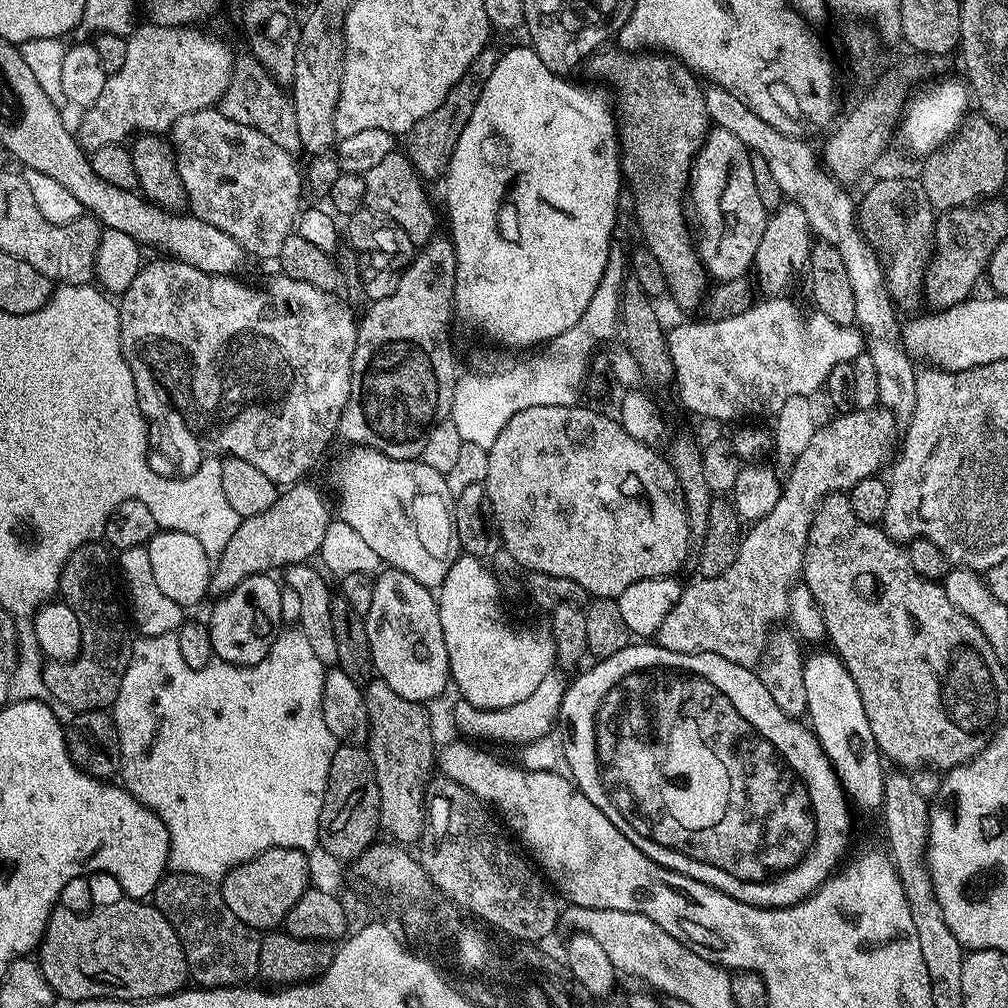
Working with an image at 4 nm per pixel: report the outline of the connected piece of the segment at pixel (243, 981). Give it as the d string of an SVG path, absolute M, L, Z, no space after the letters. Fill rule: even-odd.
M172 872L165 875L156 887L154 903L157 910L170 922L170 926L174 926L182 942L188 963L188 975L193 985L201 988L239 988L251 985L259 977L258 954L261 933L257 929L246 926L246 922L242 922L242 918L238 918L234 910L226 906L219 887L213 881L203 880L185 872Z

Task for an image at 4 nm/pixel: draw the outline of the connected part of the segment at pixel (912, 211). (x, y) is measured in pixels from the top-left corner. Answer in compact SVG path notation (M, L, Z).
M902 178L884 180L873 183L863 200L857 207L857 223L868 243L883 258L885 267L885 280L888 283L888 293L901 313L912 312L922 304L924 295L924 270L930 259L936 239L937 209L932 207L930 198L926 198L926 190L921 186L919 179Z

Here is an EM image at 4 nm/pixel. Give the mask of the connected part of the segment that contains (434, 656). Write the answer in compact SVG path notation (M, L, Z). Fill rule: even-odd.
M397 568L384 570L375 582L374 602L370 602L370 610L363 617L375 675L402 698L427 705L428 700L442 695L444 687L449 687L452 675L436 596L433 589L414 582L410 574L402 574Z

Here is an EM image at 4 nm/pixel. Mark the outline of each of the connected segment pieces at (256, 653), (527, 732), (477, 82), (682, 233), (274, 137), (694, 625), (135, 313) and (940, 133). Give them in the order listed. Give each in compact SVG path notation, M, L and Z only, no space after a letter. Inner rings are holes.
M271 575L251 576L234 590L215 601L212 617L206 620L215 659L231 664L251 666L262 662L282 631L281 585L272 581Z
M552 667L542 678L542 683L531 692L522 702L514 702L514 706L501 708L479 708L463 698L457 699L457 704L452 708L452 716L456 724L468 736L482 736L490 740L502 740L506 744L523 746L534 742L538 738L549 735L552 727L557 727L560 718L560 707L564 691L569 686L569 681L559 672L559 667Z
M489 46L470 62L470 70L454 82L450 94L446 94L442 106L434 110L434 114L426 114L422 122L418 122L406 134L408 148L406 155L425 181L439 181L447 173L450 158L454 154L454 146L458 146L458 138L462 138L462 130L466 130L466 122L470 122L470 114L474 114L474 106L478 106L478 98L482 98L482 90L486 90L486 82L490 82L490 74L494 74L494 66L498 66L501 53ZM440 176L440 177L439 177Z
M659 50L624 51L612 60L592 60L592 78L602 76L616 87L620 166L623 179L632 183L643 247L658 258L673 302L680 308L701 307L710 277L700 261L685 205L680 203L685 203L690 188L692 161L710 131L704 88L691 68Z
M245 56L245 60L235 61L232 81L226 94L220 99L219 112L234 122L242 122L242 126L257 128L262 134L266 134L266 138L270 138L270 142L278 142L282 150L299 153L302 145L291 95L286 91L285 85L277 82L255 56Z
M877 406L874 408L857 408L853 407L851 410L841 411L836 414L829 424L821 423L817 427L816 433L810 439L806 450L802 451L802 454L798 455L798 460L794 462L793 468L786 475L786 479L782 484L782 494L778 498L778 502L775 503L774 508L770 510L765 517L761 518L756 523L753 523L747 531L743 533L740 549L738 550L738 558L734 558L734 566L730 566L730 570L726 570L726 574L718 574L718 578L696 578L696 581L692 585L685 587L681 596L677 600L677 604L673 606L666 618L662 619L662 624L658 626L654 635L655 643L659 644L663 650L674 650L675 652L709 652L710 654L718 654L722 658L726 658L730 662L734 662L738 666L743 668L755 669L760 663L762 654L764 653L764 647L768 641L770 633L777 627L776 624L780 619L788 616L788 599L790 598L792 588L797 587L798 581L801 579L804 570L804 551L808 545L808 535L810 534L810 526L812 525L812 519L814 514L818 510L818 506L826 499L831 492L843 492L847 493L848 489L852 488L858 482L862 482L862 478L870 478L877 475L881 471L880 467L884 463L887 465L888 451L892 448L892 435L896 432L896 424L898 424L897 417L893 416L887 408L883 406Z
M158 258L153 264L145 263L140 272L130 282L125 292L119 293L120 309L120 345L122 354L134 374L134 386L138 394L140 408L153 425L164 427L164 440L172 451L172 464L181 477L190 477L200 469L200 465L209 458L227 458L237 456L250 466L255 466L266 474L277 486L291 486L303 481L304 476L316 464L316 459L328 448L328 443L337 439L340 431L340 419L346 410L350 398L350 378L352 377L352 359L356 349L357 317L339 300L339 295L318 290L310 282L298 282L294 278L277 274L268 284L265 292L259 292L248 284L243 284L236 276L211 276L179 260Z
M963 79L940 80L930 88L922 89L917 96L915 93L908 101L894 133L895 143L900 143L905 148L903 149L905 153L916 158L923 158L931 152L940 151L955 137L960 125L969 115L968 104L970 108L970 89Z

